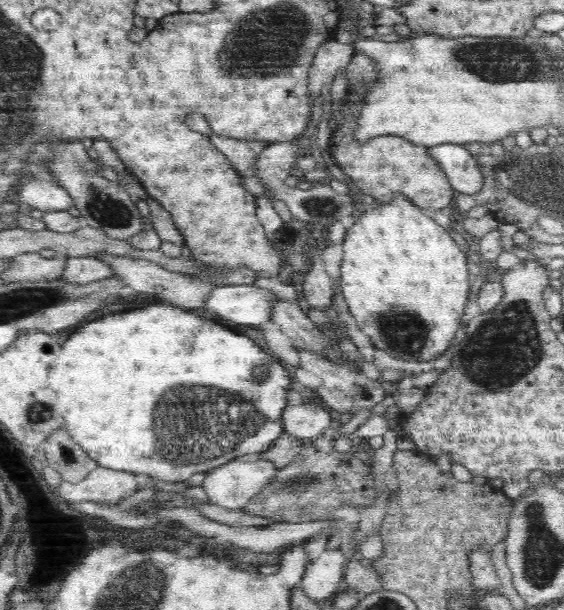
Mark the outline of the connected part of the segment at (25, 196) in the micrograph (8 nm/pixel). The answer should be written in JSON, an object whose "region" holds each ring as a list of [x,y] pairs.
{"region":[[[34,179],[22,184],[24,185],[18,192],[19,200],[36,210],[67,211],[75,205],[68,191],[56,182]]]}

